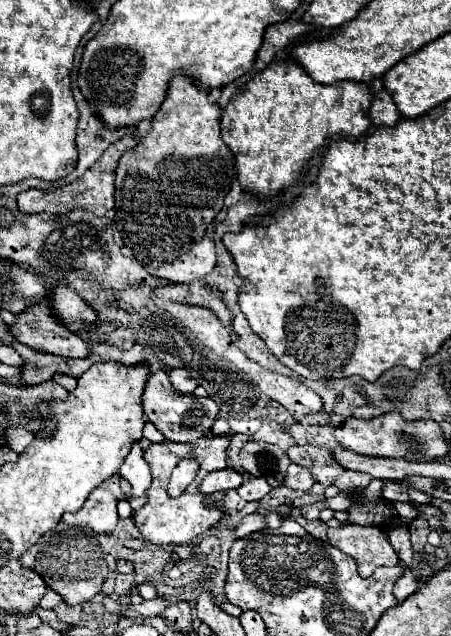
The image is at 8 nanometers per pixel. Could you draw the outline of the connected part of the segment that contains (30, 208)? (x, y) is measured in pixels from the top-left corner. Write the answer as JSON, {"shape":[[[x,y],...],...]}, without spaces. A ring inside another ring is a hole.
{"shape":[[[126,136],[124,140],[118,140],[116,144],[112,144],[112,148],[108,148],[108,152],[104,152],[104,156],[100,156],[100,160],[96,160],[96,164],[92,168],[88,168],[84,172],[82,178],[78,178],[76,182],[56,188],[54,192],[42,192],[42,190],[28,190],[18,194],[18,208],[24,214],[38,214],[38,212],[48,212],[48,214],[68,214],[72,210],[86,210],[94,216],[104,216],[108,210],[114,208],[114,170],[118,166],[120,156],[130,150],[134,146],[134,138]]]}

